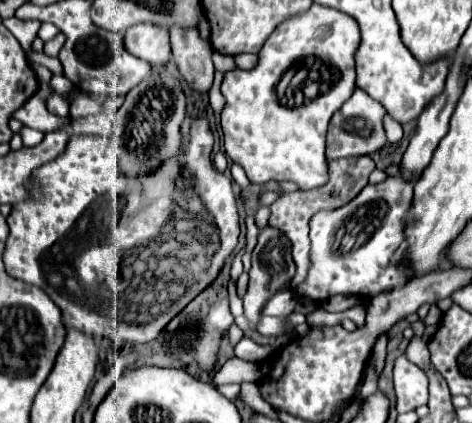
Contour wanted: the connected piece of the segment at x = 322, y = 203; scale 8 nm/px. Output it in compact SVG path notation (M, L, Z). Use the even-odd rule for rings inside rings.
M368 155L334 159L334 161L330 161L330 181L326 185L322 185L318 189L310 189L310 191L282 193L280 199L270 207L272 209L270 225L284 231L288 235L288 239L292 241L292 255L294 255L294 263L296 263L294 283L300 283L300 279L304 279L304 275L308 273L308 251L310 251L310 237L308 237L310 227L308 227L308 221L310 221L310 217L320 209L340 207L340 205L348 203L348 199L354 199L356 193L360 193L362 187L368 185L368 175L374 169L376 169L376 165Z

